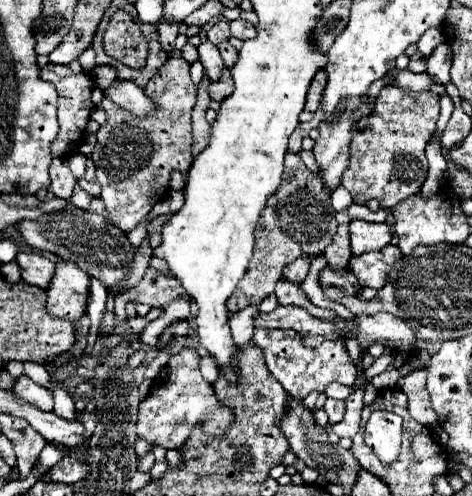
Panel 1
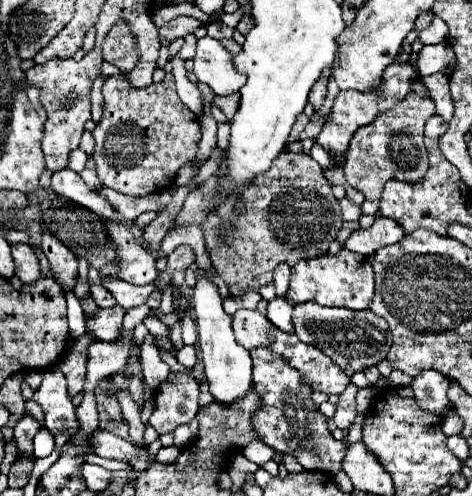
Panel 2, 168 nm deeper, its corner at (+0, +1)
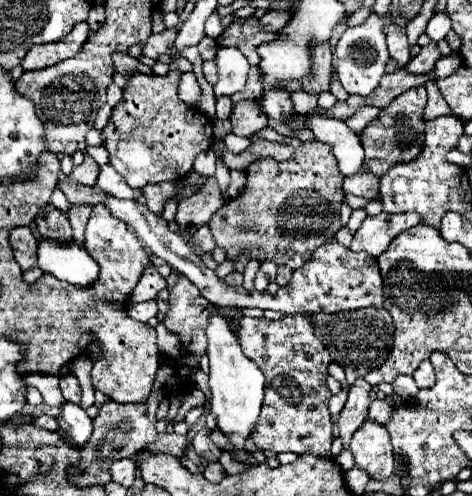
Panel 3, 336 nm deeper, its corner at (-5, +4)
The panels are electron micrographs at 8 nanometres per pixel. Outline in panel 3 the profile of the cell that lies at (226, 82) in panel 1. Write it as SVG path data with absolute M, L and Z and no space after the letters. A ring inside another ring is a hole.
M253 100L239 102L233 108L233 114L229 120L233 124L235 136L251 136L251 134L257 134L261 128L267 126L267 116L255 106Z

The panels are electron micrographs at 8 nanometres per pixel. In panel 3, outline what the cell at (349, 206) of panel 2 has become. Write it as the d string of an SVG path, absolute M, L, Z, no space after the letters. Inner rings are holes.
M361 168L357 174L343 180L343 192L363 196L367 200L375 200L379 196L379 178L373 176L369 170Z

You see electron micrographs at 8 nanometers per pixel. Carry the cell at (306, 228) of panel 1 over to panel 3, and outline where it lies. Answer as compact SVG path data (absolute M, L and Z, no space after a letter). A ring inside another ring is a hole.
M311 140L303 142L299 148L295 148L293 156L287 162L277 162L273 158L263 158L253 162L247 168L247 184L239 192L237 198L233 198L229 204L225 204L209 222L213 238L217 246L225 248L227 258L235 262L235 270L243 272L245 264L249 260L273 260L275 264L285 264L293 270L305 266L305 262L311 258L311 254L325 242L329 242L337 230L341 228L339 222L339 210L343 202L343 174L339 172L337 160L329 146Z

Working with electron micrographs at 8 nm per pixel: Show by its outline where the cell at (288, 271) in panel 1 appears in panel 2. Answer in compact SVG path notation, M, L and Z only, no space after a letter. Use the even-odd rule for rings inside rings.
M280 263L276 269L274 269L274 285L276 285L276 293L280 297L284 297L284 293L288 291L288 281L290 281L290 267Z

